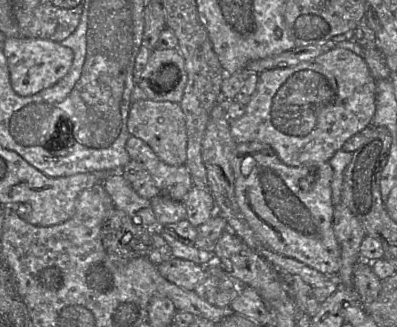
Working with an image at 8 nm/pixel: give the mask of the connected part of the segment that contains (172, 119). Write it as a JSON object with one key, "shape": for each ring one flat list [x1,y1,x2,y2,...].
{"shape":[[150,99,132,102,127,122,130,136,147,143,157,156,171,166,185,165,187,159,187,130,184,113,176,102]]}

